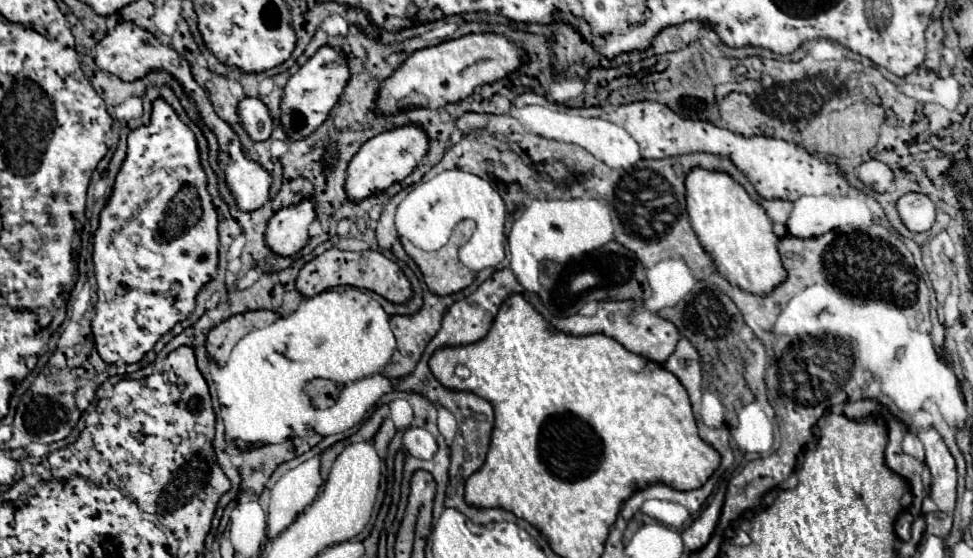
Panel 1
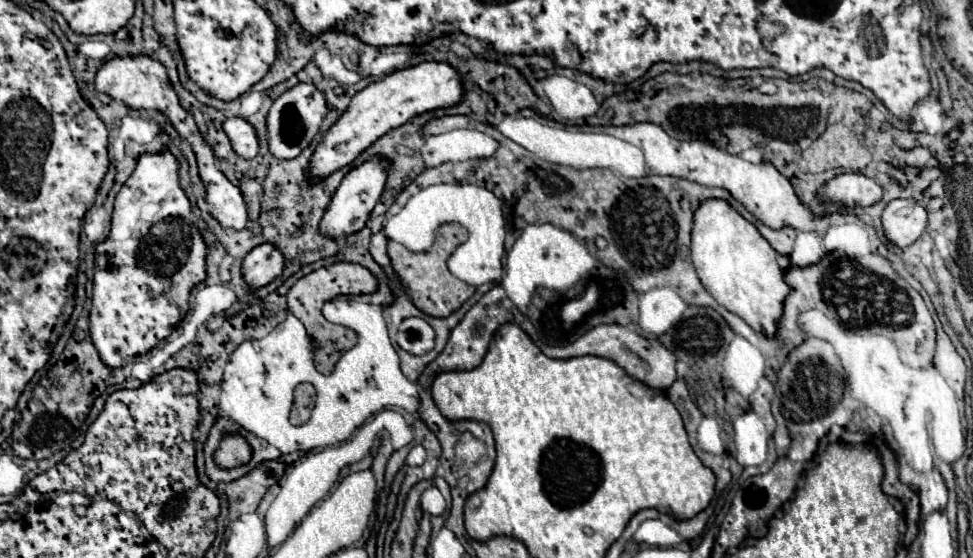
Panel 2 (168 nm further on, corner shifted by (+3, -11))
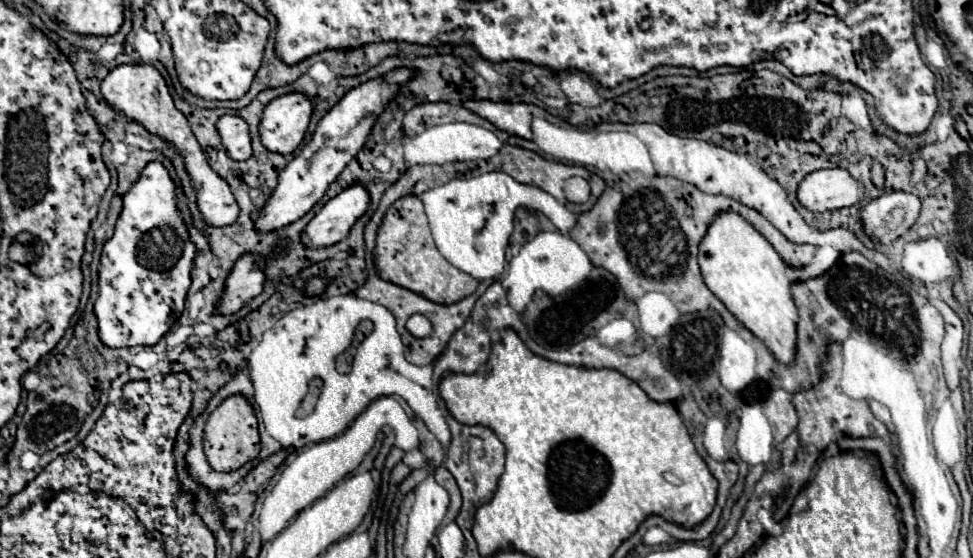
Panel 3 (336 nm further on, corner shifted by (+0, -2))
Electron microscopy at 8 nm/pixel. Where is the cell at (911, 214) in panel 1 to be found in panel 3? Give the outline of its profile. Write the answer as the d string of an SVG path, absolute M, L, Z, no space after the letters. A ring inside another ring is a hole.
M887 192L871 200L861 210L865 232L875 240L889 244L909 232L921 214L921 200L909 192Z

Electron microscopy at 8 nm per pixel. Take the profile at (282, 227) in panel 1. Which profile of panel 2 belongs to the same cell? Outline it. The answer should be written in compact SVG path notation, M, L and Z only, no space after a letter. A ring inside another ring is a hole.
M264 243L244 257L242 277L246 281L246 287L250 291L256 291L280 277L282 269L284 255L280 255L280 251L276 251L276 247L272 247L270 243Z

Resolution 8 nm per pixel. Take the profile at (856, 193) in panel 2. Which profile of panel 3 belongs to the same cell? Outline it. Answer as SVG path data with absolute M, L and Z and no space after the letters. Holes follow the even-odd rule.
M845 168L811 172L799 184L799 202L811 212L827 212L859 204L865 186L855 180Z

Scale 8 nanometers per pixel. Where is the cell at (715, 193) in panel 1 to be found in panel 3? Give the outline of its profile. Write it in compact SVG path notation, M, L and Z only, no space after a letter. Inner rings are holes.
M719 212L699 244L699 266L707 288L727 310L761 338L779 362L791 362L795 356L797 308L791 296L791 282L785 274L787 264L767 238L737 212Z

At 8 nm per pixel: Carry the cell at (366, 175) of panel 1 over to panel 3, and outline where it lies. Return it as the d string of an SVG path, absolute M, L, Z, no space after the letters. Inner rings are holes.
M353 182L331 198L307 224L303 232L303 244L307 246L331 246L343 240L353 224L365 214L371 198L367 186Z

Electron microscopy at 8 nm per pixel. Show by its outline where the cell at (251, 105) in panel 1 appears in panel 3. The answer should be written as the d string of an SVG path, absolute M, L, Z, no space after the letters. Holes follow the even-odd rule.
M225 114L217 122L217 130L221 134L221 140L227 148L227 154L233 160L247 160L253 154L251 148L251 136L249 136L249 126L241 116L235 114Z

